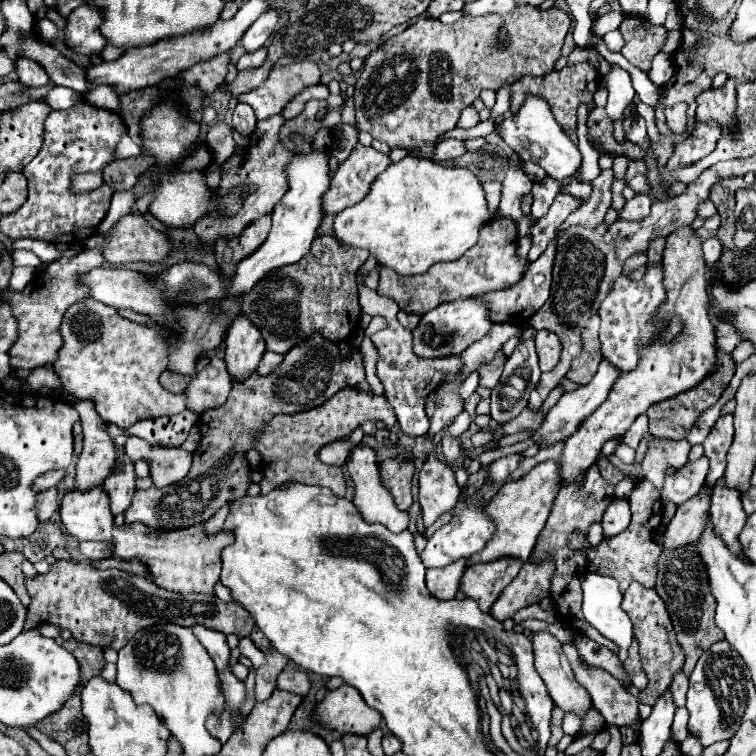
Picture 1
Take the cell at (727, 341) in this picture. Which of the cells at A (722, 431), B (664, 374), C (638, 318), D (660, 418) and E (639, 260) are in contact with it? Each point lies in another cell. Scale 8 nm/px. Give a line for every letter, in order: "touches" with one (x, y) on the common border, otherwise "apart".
A: apart
B: touches (715, 333)
C: apart
D: touches (723, 350)
E: apart

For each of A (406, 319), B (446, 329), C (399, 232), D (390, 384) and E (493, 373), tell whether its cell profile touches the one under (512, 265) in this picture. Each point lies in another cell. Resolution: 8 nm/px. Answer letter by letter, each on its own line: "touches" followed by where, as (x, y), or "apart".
A: touches (410, 312)
B: touches (449, 301)
C: touches (439, 261)
D: touches (389, 297)
E: apart

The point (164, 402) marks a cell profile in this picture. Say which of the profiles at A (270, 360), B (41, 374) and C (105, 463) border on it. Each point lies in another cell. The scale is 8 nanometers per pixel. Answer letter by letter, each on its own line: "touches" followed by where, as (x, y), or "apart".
A: apart
B: touches (58, 377)
C: touches (94, 407)

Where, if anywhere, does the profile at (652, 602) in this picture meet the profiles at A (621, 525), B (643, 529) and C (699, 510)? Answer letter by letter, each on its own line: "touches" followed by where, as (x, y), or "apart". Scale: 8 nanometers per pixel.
A: apart
B: touches (638, 583)
C: apart

